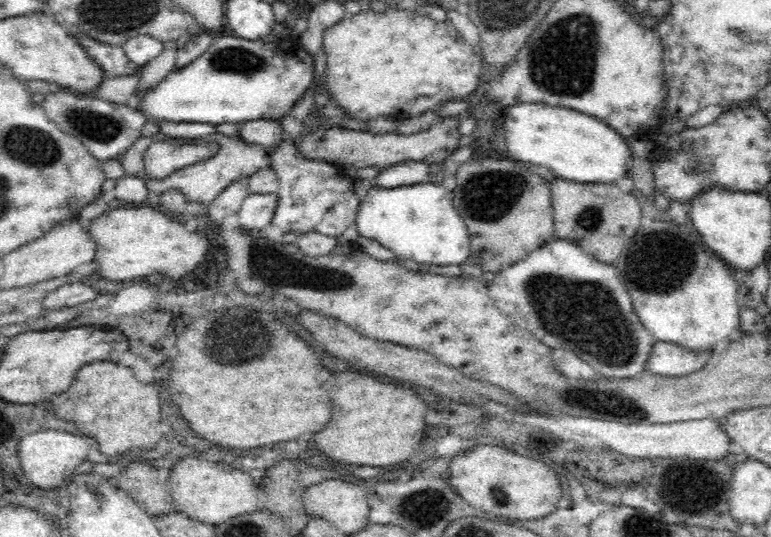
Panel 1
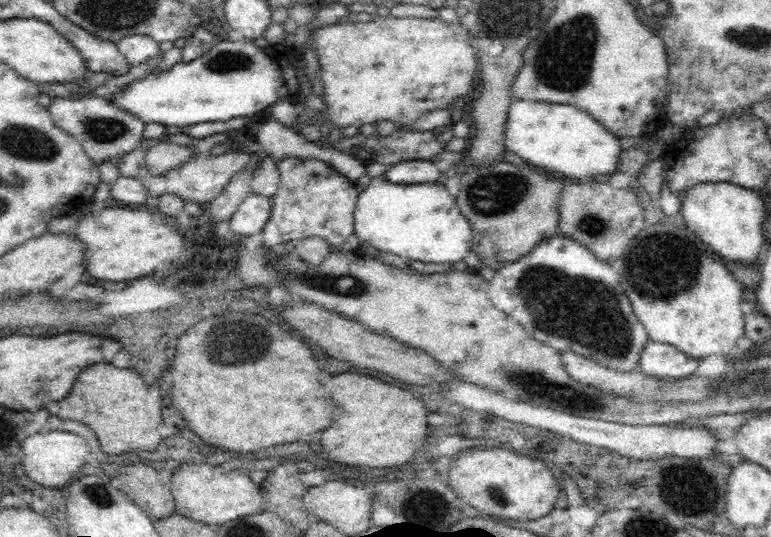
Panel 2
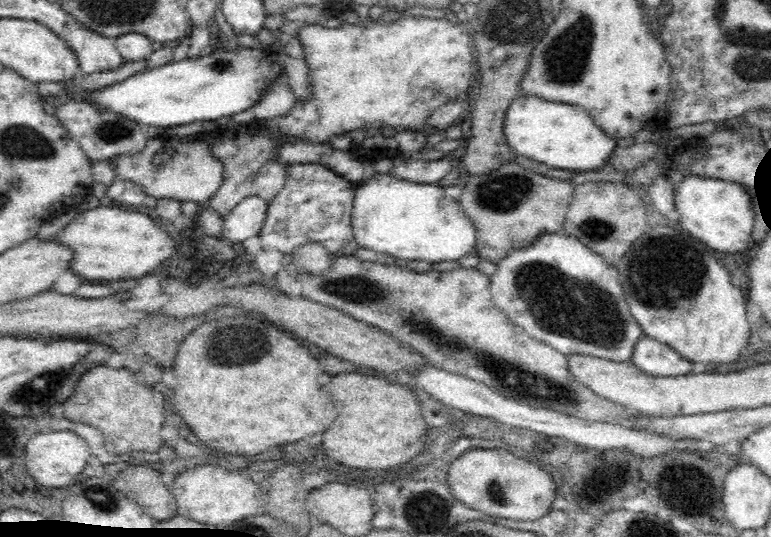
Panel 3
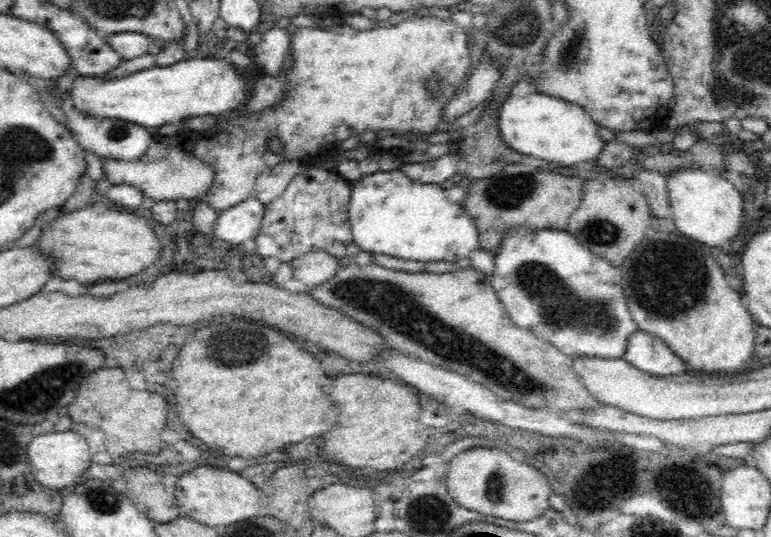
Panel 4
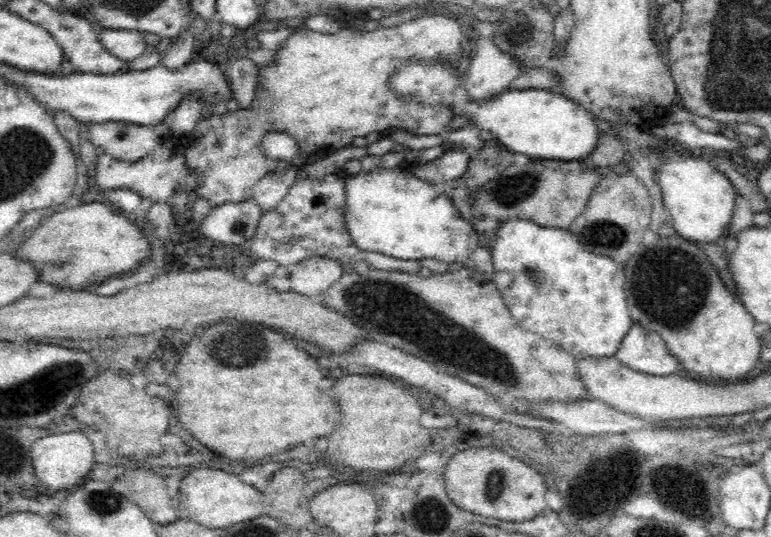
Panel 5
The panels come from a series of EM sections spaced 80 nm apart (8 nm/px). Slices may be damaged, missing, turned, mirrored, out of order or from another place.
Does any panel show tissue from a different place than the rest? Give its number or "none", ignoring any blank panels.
none

